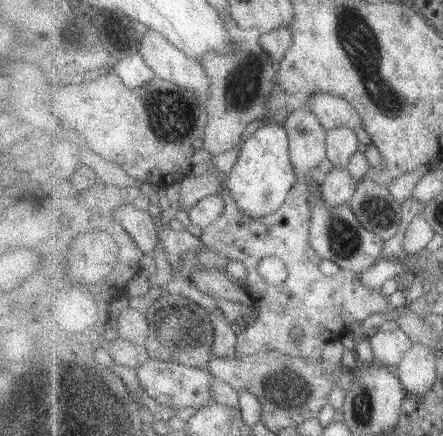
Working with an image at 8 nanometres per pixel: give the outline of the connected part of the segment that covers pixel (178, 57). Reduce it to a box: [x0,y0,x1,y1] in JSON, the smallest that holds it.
[142,29,212,105]

